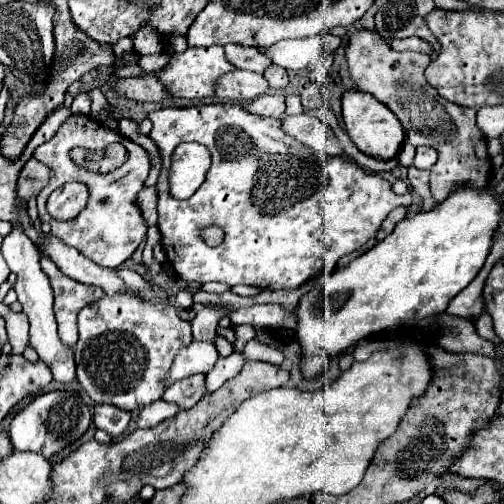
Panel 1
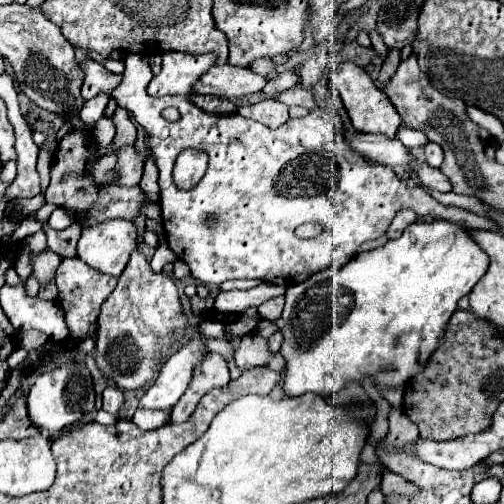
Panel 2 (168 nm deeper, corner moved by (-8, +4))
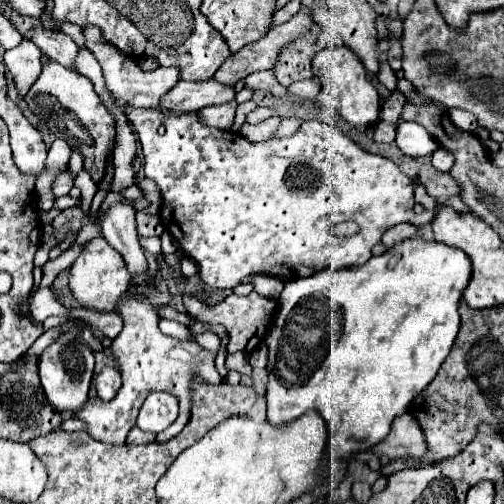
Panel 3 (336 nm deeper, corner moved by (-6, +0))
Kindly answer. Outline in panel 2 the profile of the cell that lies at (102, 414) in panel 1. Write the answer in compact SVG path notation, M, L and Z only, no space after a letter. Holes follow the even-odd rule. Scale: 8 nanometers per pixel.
M106 387L104 389L104 397L102 397L102 409L112 413L112 415L118 415L124 407L124 395L122 391L118 391L118 387Z

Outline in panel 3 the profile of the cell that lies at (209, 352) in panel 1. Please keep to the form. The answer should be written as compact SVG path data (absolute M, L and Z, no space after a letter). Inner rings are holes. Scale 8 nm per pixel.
M154 391L146 397L138 413L138 427L144 431L160 433L176 419L176 415L178 415L178 399L168 391Z

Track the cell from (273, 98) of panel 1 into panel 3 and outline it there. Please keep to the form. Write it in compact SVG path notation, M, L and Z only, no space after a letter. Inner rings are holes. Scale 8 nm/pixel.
M268 117L268 119L264 119L258 125L244 123L242 129L240 129L240 133L244 133L252 141L266 141L266 139L272 139L274 137L278 125L280 125L280 117Z

